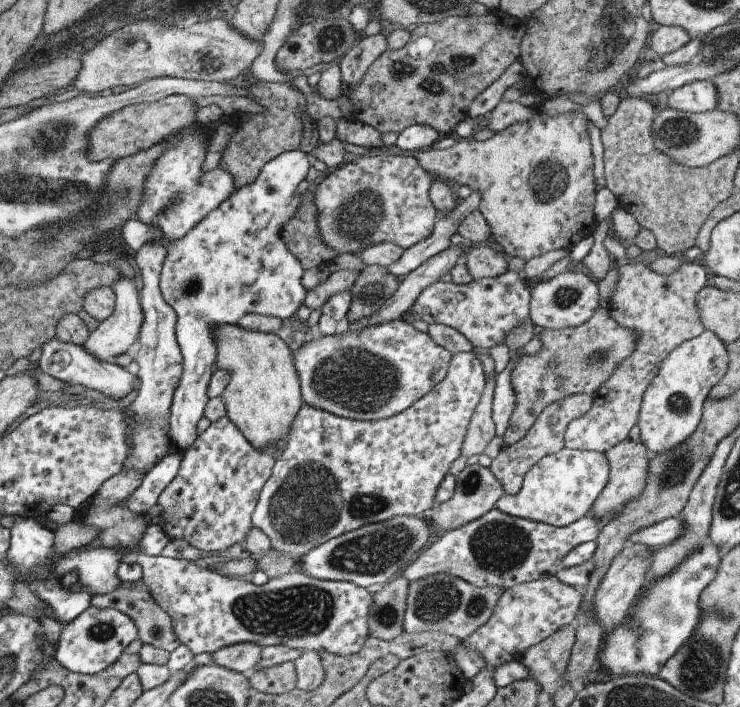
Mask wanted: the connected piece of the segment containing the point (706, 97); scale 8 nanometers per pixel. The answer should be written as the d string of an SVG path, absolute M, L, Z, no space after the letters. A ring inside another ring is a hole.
M695 80L671 91L667 106L692 113L716 109L718 90L713 81Z

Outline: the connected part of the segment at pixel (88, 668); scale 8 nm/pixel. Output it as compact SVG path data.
M90 605L61 629L60 646L56 650L55 658L58 664L70 672L96 674L116 662L136 638L139 638L139 630L128 615L114 608L94 608Z

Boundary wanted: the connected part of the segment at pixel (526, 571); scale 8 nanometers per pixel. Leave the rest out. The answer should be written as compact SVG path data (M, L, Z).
M492 508L484 516L435 537L399 574L412 582L432 574L450 574L480 588L498 586L506 590L520 583L555 576L566 554L579 544L596 541L602 529L594 512L560 527L508 516Z

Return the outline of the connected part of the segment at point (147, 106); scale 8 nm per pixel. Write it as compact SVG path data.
M184 95L167 96L159 101L126 106L102 118L88 134L88 160L118 160L150 148L164 138L178 134L192 126L196 120L198 106L193 98Z

